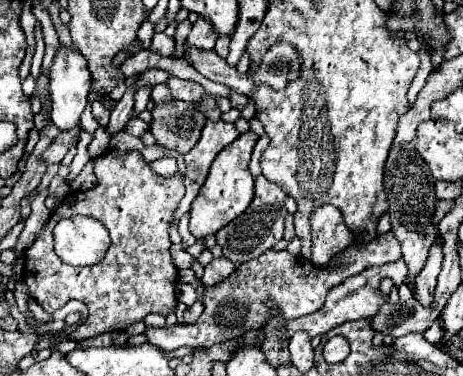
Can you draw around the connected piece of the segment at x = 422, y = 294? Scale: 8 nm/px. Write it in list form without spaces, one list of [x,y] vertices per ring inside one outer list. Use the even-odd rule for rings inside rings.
[[[437,236],[437,240],[433,242],[433,246],[429,248],[429,256],[425,262],[425,268],[421,270],[421,274],[415,278],[415,290],[417,290],[417,300],[423,306],[429,306],[433,302],[433,292],[437,286],[437,276],[441,272],[441,262],[443,262],[443,242],[439,242],[441,236]]]

